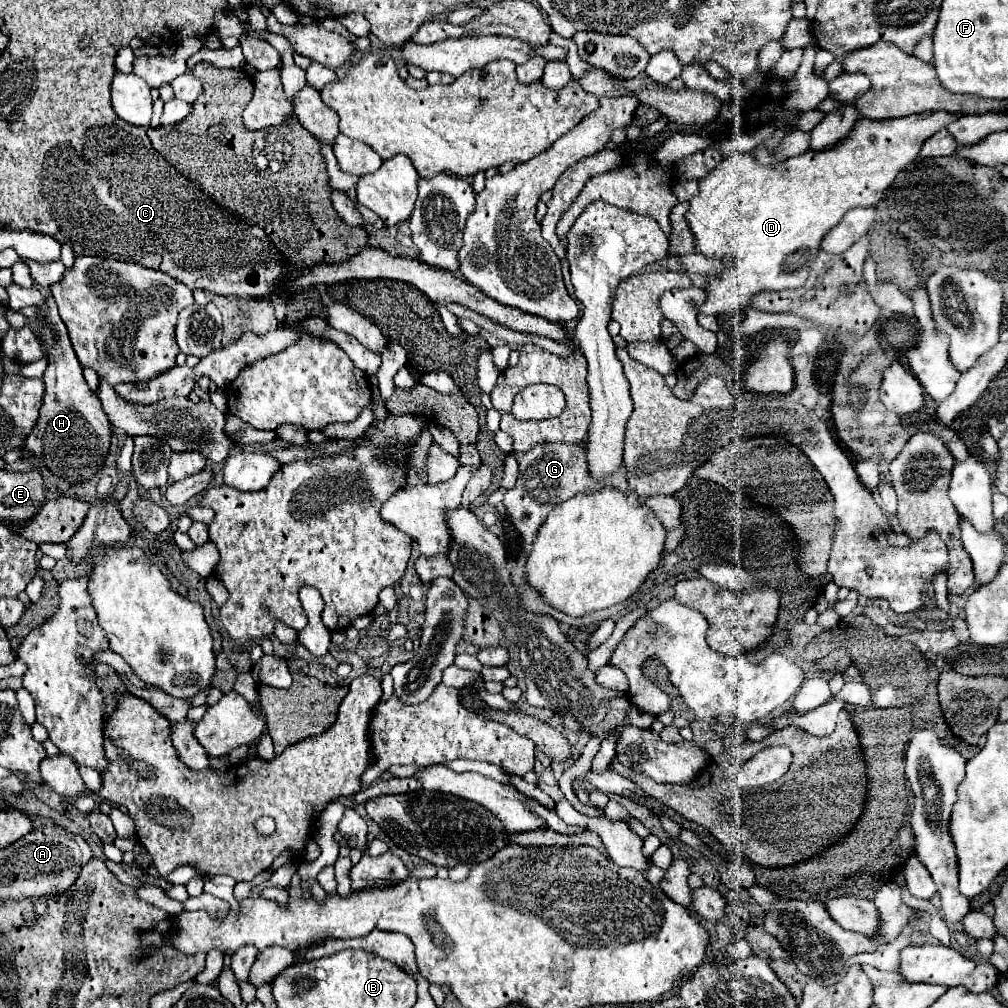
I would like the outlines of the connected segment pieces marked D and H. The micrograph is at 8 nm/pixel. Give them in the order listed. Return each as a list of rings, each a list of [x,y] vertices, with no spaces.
[[[945,111],[919,113],[889,121],[861,117],[841,147],[833,147],[833,151],[823,151],[821,155],[817,155],[817,151],[805,151],[775,165],[759,165],[751,151],[723,157],[723,161],[705,179],[699,181],[699,191],[691,197],[691,207],[685,213],[687,223],[695,233],[695,251],[707,257],[725,259],[729,263],[727,271],[719,277],[707,275],[711,279],[705,287],[707,301],[699,305],[699,313],[719,315],[745,309],[751,305],[753,295],[763,289],[783,291],[805,285],[809,267],[819,253],[819,243],[825,233],[835,227],[849,209],[877,205],[885,191],[891,187],[897,173],[919,157],[921,143],[925,143],[931,135],[935,135],[957,117],[957,113]]]
[[[49,297],[39,309],[43,321],[43,345],[49,355],[49,367],[45,371],[45,399],[39,413],[37,427],[25,439],[25,449],[41,459],[41,463],[69,485],[85,483],[93,479],[103,467],[111,445],[111,423],[101,409],[97,395],[89,389],[77,355],[67,337],[67,327],[57,313],[55,301]]]

